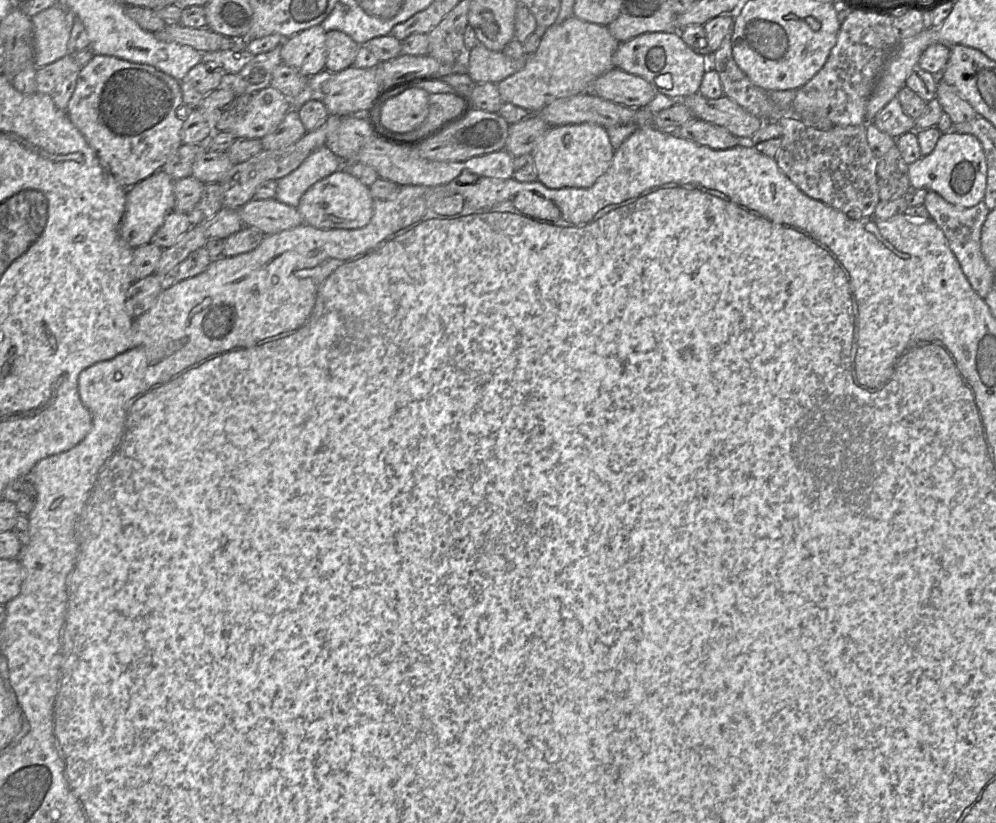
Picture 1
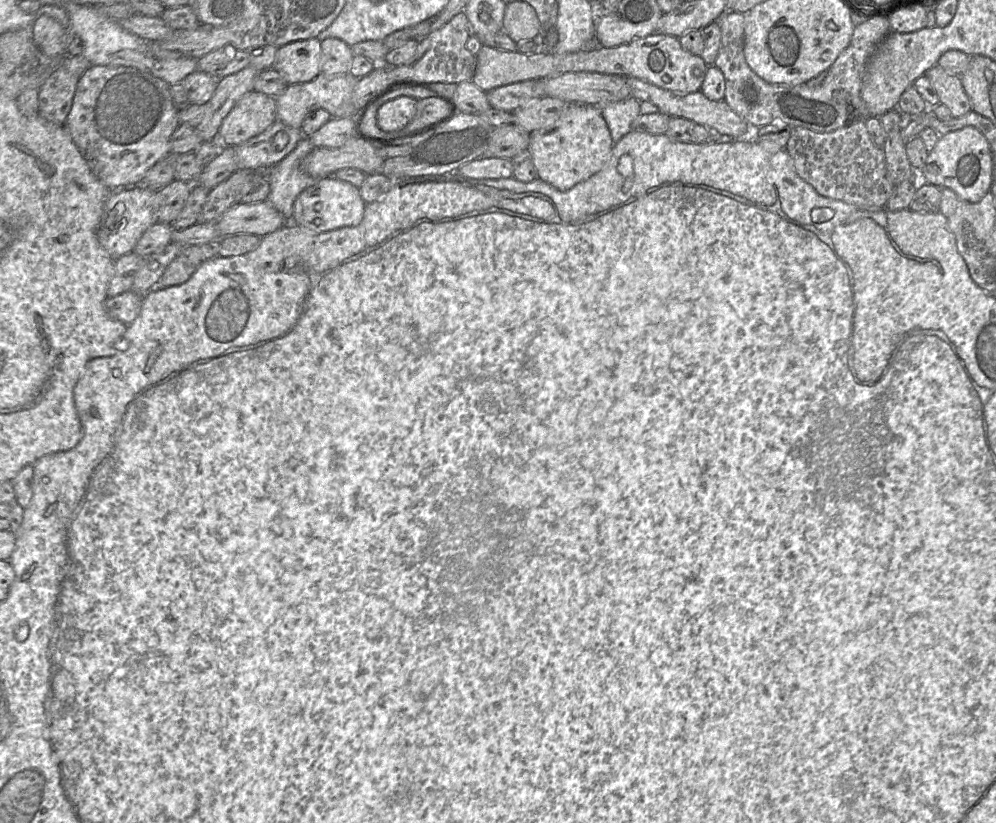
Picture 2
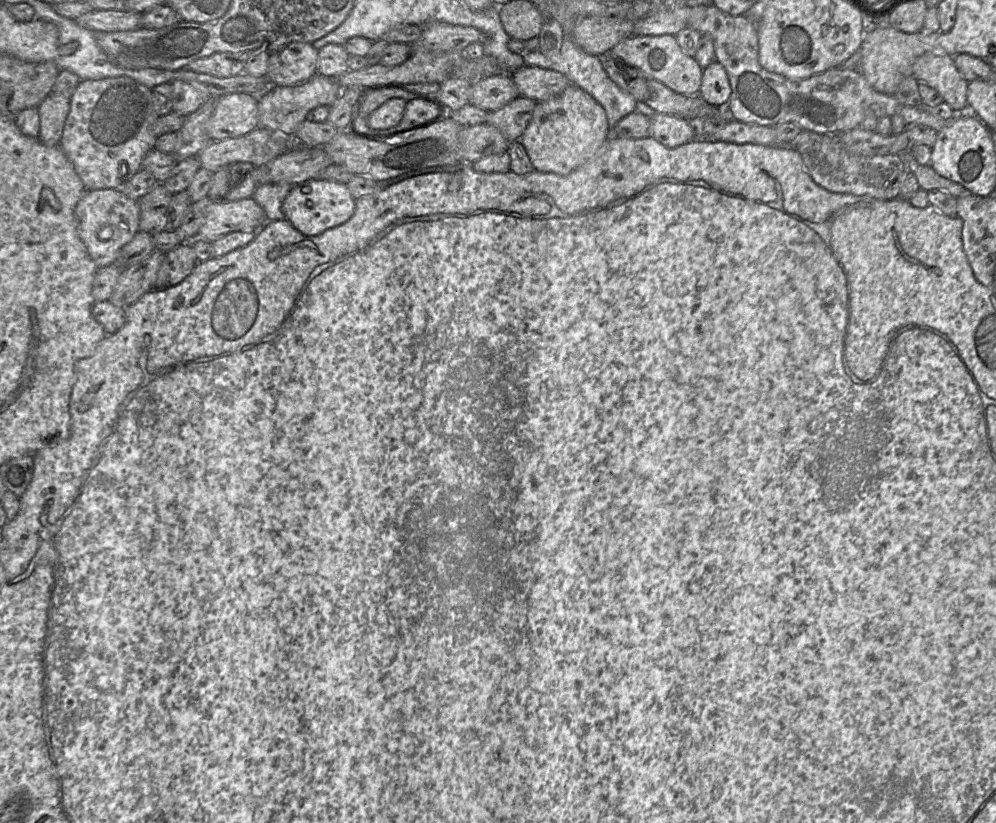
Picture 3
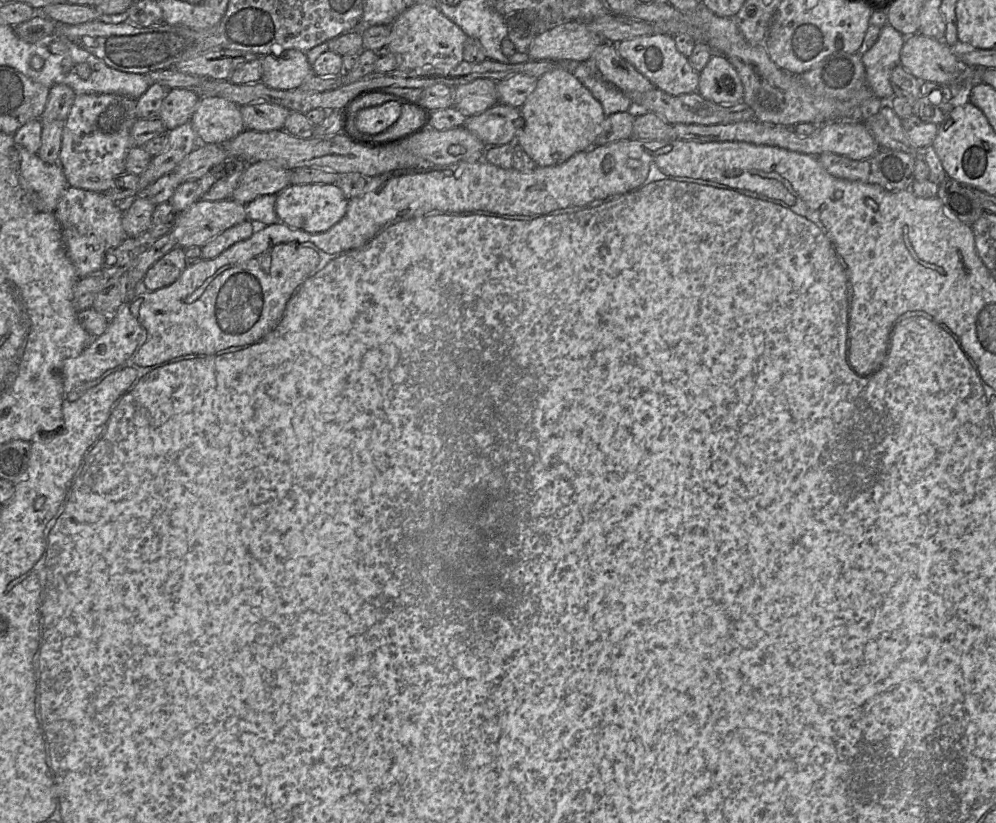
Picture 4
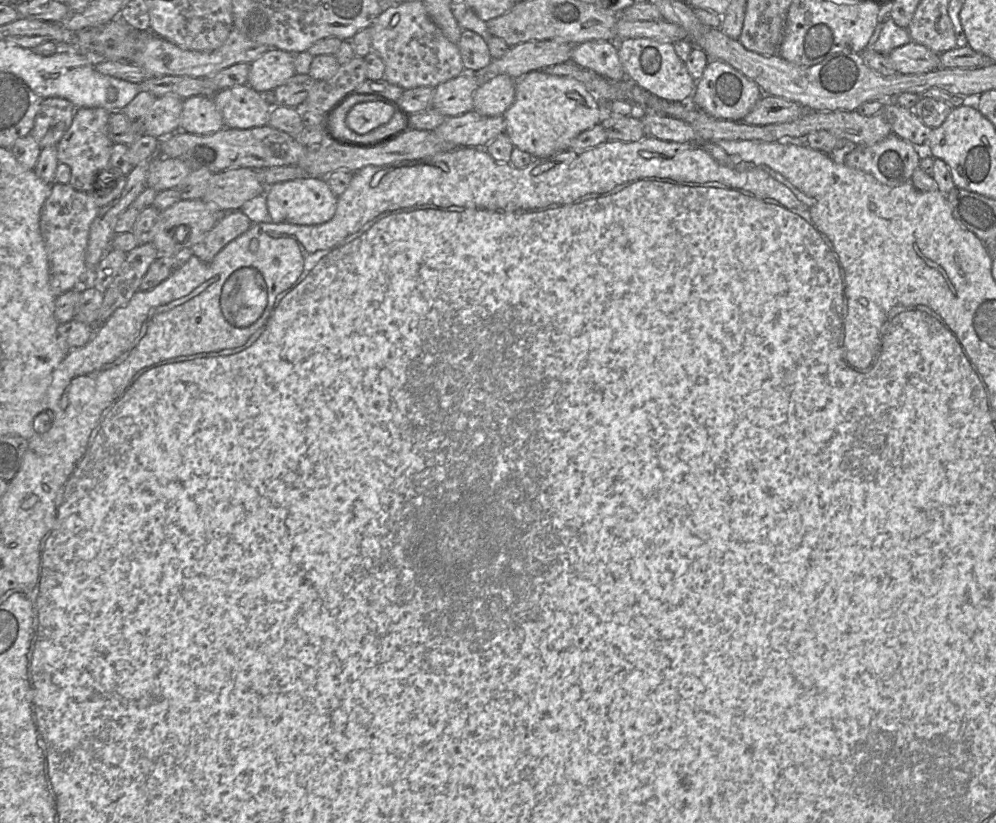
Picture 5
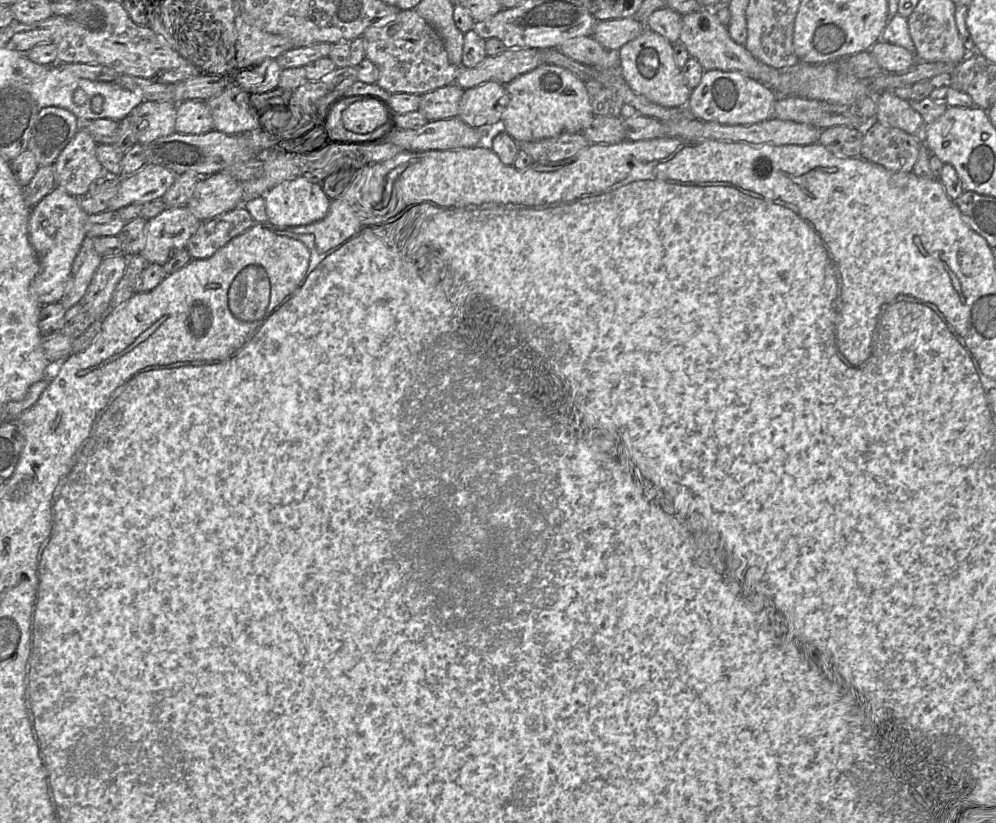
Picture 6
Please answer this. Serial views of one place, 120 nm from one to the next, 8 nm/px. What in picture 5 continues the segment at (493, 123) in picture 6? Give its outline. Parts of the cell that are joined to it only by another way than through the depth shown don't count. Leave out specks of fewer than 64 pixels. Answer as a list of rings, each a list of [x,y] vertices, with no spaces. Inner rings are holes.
[[[498,75],[482,81],[473,97],[473,111],[485,117],[503,116],[515,99],[516,81]]]

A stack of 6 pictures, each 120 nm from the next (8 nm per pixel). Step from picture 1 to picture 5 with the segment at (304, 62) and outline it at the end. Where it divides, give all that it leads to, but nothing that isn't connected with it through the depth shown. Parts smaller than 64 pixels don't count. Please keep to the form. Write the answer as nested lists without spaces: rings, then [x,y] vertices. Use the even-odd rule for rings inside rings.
[[[270,49],[250,63],[248,82],[252,89],[267,94],[296,74],[295,55],[282,49]]]

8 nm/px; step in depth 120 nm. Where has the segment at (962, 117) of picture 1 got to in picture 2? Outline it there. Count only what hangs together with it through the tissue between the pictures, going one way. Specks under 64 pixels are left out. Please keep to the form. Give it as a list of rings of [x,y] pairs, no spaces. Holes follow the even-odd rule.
[[[938,64],[927,70],[925,75],[935,89],[939,102],[949,108],[953,117],[961,117],[972,110],[958,76],[947,73]]]

